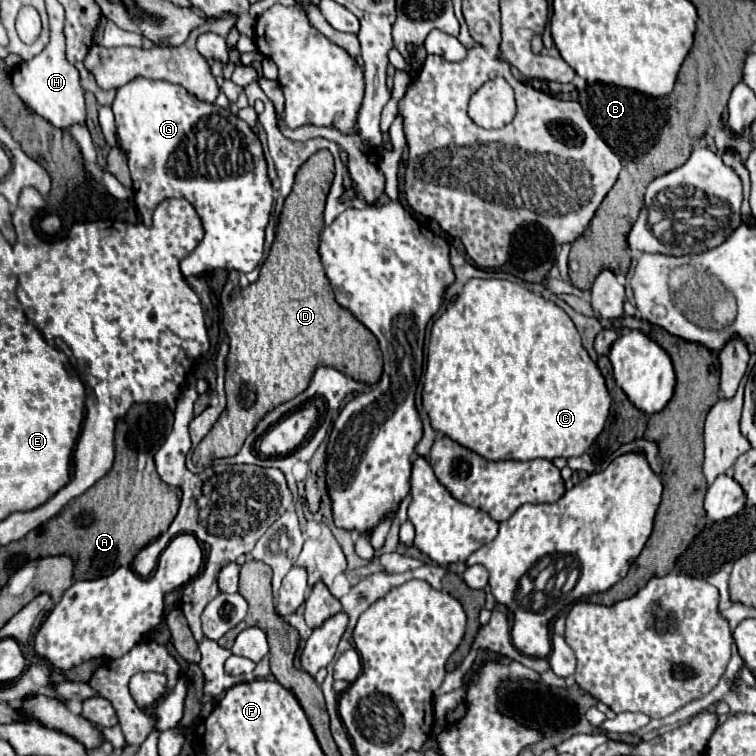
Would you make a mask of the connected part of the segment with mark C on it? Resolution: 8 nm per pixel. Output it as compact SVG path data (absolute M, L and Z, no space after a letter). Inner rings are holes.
M471 279L467 281L463 293L455 299L453 305L447 307L447 311L435 319L431 329L431 341L429 341L429 353L427 353L427 371L425 371L425 385L423 385L423 407L431 419L431 427L435 431L441 431L443 435L455 439L459 445L479 453L485 459L491 461L531 461L531 459L555 459L555 457L577 457L583 455L595 437L603 431L605 421L609 417L611 397L605 387L605 379L599 371L599 367L593 363L585 347L581 345L581 337L569 319L569 315L557 307L555 303L531 293L529 289L521 287L519 283L511 283L505 279Z

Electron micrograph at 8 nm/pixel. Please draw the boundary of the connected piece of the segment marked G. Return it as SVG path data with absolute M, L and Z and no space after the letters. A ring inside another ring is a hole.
M143 77L117 89L113 113L143 225L151 225L153 211L169 197L187 199L203 223L203 239L179 263L183 277L215 269L253 271L263 259L265 227L273 209L273 187L253 129L229 109L203 103L181 85Z

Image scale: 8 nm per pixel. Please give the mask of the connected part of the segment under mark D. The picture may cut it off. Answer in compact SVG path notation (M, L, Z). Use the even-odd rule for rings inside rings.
M317 151L299 167L259 279L247 289L234 287L222 305L222 325L229 335L227 407L211 433L193 450L192 460L199 466L208 467L216 458L237 455L247 435L271 409L307 389L319 365L339 369L367 385L375 385L381 379L383 359L379 343L351 311L335 301L317 251L325 199L333 177L335 165L329 151Z

